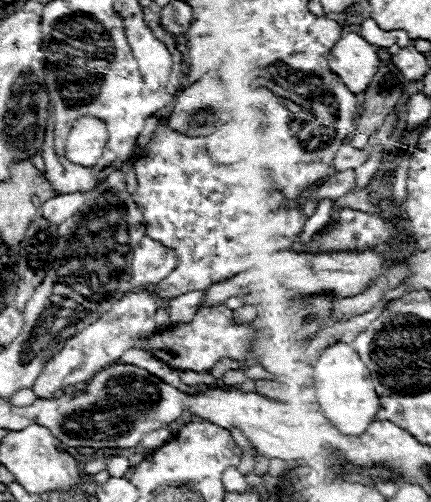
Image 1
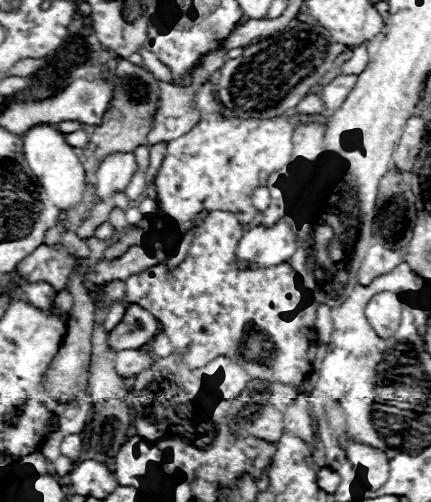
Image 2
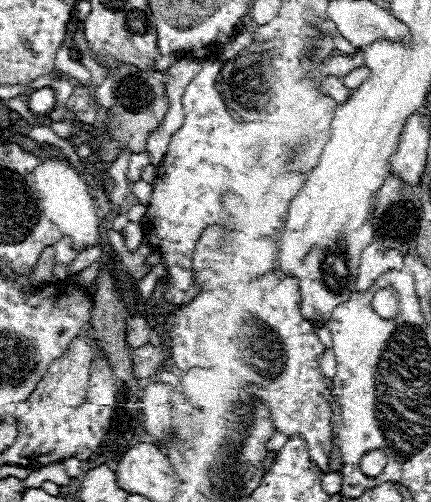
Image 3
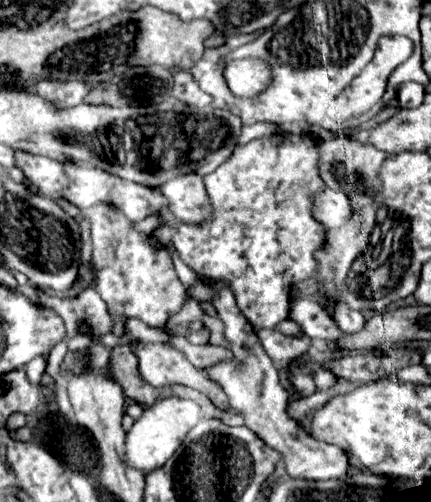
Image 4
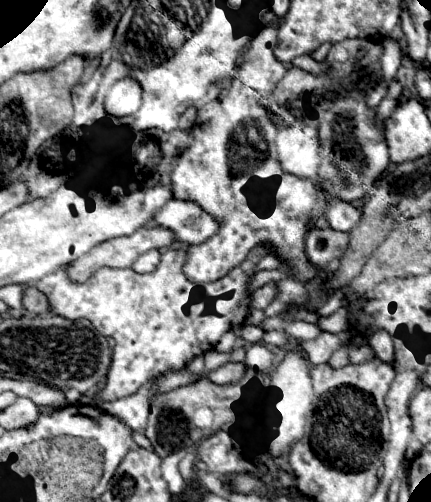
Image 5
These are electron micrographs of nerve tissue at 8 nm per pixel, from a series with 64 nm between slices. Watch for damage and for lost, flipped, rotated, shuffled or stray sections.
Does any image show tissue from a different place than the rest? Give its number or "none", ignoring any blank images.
none

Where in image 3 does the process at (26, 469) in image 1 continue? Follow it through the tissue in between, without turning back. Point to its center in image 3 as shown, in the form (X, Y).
(358, 19)

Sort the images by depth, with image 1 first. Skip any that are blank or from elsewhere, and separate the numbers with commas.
1, 4, 2, 5, 3

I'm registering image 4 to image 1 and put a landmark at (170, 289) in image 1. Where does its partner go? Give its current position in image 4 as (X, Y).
(166, 225)

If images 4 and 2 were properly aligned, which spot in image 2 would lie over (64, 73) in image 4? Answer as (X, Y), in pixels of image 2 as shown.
(422, 141)

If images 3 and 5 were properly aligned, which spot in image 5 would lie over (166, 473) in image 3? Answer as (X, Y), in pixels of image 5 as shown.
(392, 119)

